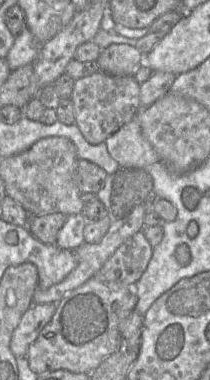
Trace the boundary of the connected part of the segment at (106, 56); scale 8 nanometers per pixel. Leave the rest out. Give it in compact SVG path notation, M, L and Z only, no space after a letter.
M112 44L102 49L96 60L100 71L112 75L131 75L144 63L144 55L129 44Z

